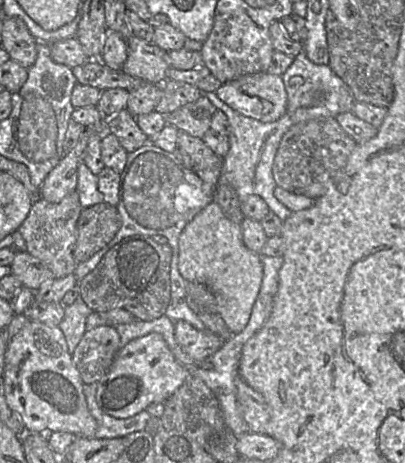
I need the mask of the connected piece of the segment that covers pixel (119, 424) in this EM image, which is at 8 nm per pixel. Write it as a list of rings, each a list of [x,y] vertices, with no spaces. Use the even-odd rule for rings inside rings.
[[[97,383],[84,384],[83,392],[87,407],[97,423],[96,438],[122,438],[128,434],[146,430],[147,424],[151,419],[151,415],[146,410],[128,418],[115,418],[104,413],[98,406],[96,400]]]

